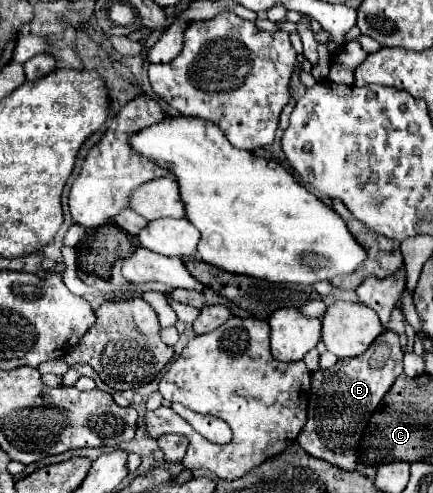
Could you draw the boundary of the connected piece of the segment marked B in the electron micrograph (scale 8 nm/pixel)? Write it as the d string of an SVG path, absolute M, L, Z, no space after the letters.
M384 329L362 355L352 359L338 359L334 367L326 371L314 371L308 399L308 421L298 435L302 449L308 455L328 461L336 467L356 469L356 445L360 441L362 429L366 427L360 423L370 419L384 393L402 373L402 355L404 353L398 335L390 329Z

